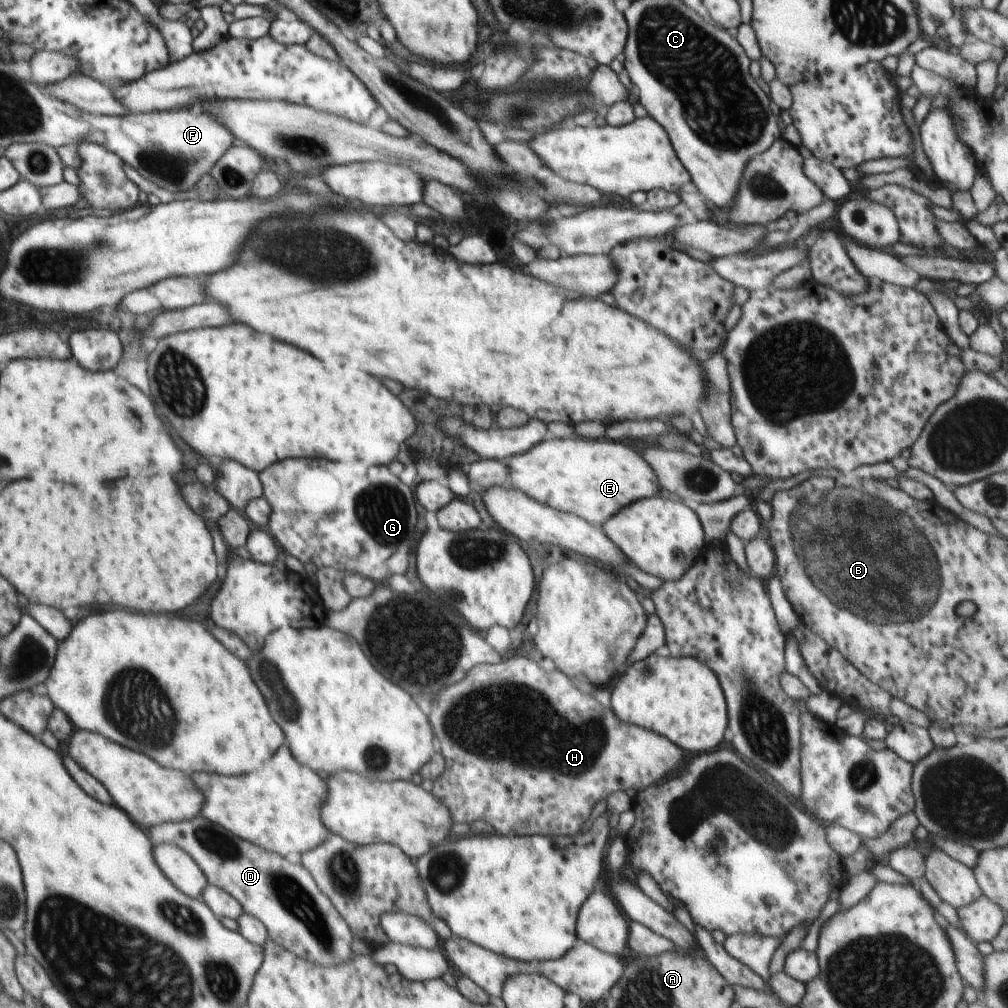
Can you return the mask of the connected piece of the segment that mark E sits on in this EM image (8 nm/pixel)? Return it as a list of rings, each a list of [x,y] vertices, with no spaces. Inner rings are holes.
[[[606,437],[547,438],[528,452],[512,457],[508,465],[508,484],[538,502],[575,514],[594,526],[602,526],[633,502],[658,495],[662,487],[657,474],[644,457],[624,445]]]

